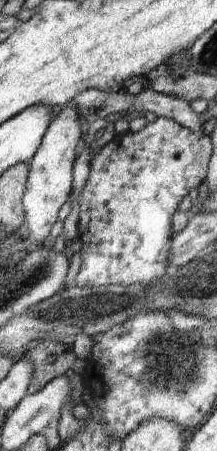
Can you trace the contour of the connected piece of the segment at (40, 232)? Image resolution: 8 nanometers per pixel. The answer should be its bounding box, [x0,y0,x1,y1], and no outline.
[22,102,86,245]

